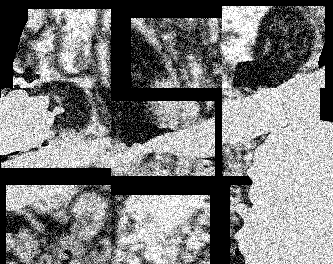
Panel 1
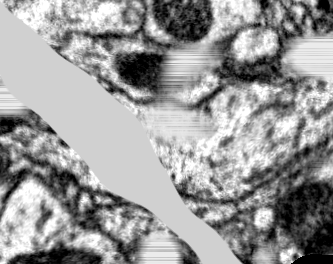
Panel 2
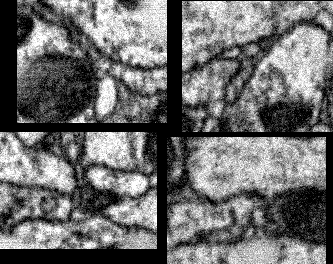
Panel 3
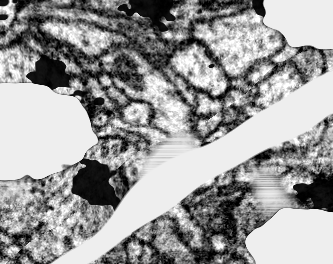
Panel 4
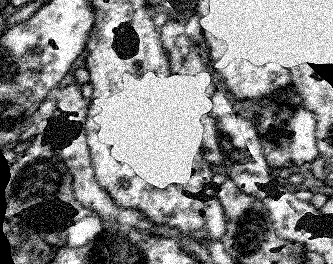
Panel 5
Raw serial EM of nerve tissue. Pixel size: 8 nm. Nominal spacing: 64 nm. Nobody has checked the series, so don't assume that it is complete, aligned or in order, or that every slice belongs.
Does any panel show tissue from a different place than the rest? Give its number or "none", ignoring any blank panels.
4

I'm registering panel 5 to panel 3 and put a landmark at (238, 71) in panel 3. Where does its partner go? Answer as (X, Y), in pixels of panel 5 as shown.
(69, 95)

